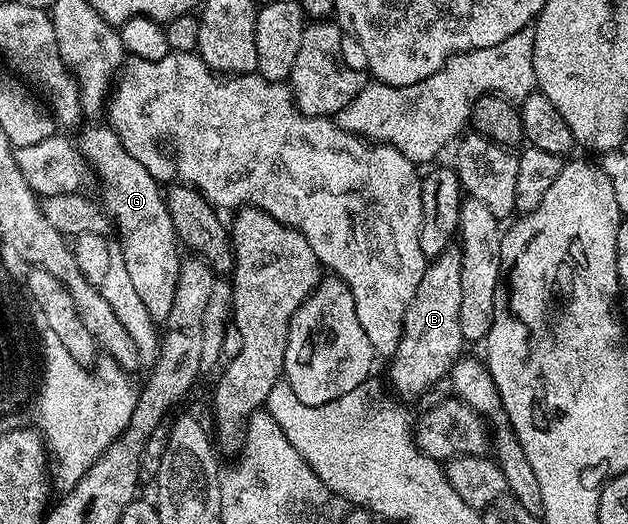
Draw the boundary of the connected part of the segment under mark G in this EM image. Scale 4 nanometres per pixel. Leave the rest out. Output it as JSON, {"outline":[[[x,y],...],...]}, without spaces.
{"outline":[[[109,124],[90,125],[82,133],[80,150],[86,164],[102,180],[106,190],[100,196],[100,204],[110,216],[113,228],[118,233],[117,244],[128,267],[128,279],[136,287],[148,315],[156,323],[168,319],[172,303],[176,299],[176,279],[180,275],[180,242],[178,233],[172,227],[172,215],[168,215],[163,186],[120,143]]]}

